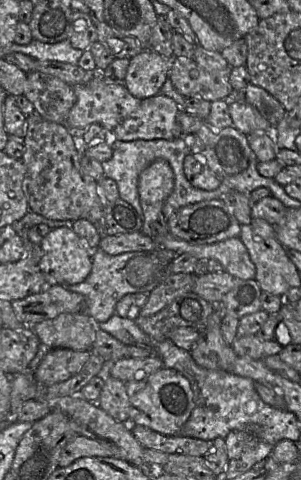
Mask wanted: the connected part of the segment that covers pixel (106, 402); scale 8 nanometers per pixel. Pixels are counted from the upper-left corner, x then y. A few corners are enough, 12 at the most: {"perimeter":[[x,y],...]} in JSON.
{"perimeter":[[105,375],[97,404],[114,419],[130,423],[125,382]]}

